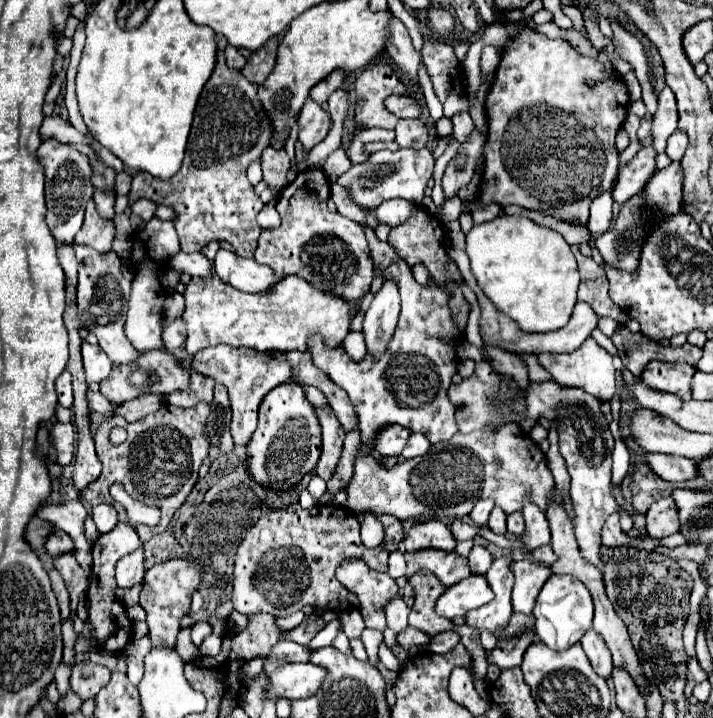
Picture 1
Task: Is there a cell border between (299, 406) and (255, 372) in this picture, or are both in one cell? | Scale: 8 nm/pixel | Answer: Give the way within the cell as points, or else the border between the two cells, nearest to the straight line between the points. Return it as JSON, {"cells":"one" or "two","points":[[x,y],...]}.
{"cells":"two","points":[[257,424],[259,407],[263,403],[264,396],[267,396],[268,392],[271,392],[274,388],[280,387],[280,384],[285,384],[293,379]]}

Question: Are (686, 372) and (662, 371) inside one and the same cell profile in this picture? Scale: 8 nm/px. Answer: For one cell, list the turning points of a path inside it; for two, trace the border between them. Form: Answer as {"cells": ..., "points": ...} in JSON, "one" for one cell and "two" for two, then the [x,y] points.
{"cells":"one","points":[[676,374]]}

